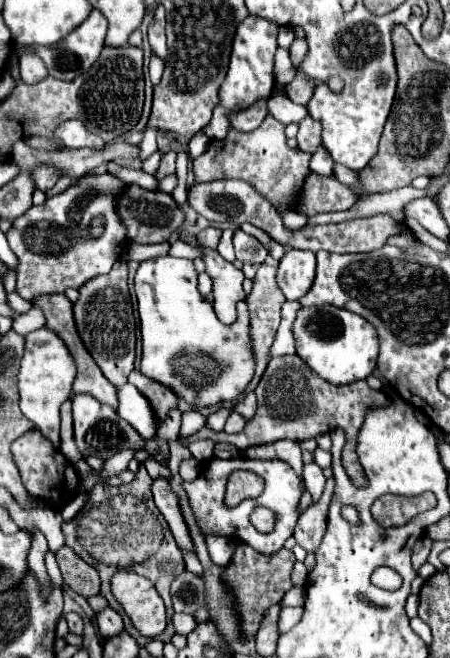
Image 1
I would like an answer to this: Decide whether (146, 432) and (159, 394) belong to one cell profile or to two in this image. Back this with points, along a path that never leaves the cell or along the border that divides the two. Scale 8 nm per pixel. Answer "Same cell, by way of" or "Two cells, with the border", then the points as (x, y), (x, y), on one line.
Two cells, with the border (128, 382), (132, 383), (145, 395), (146, 400), (150, 402), (151, 409), (154, 410), (155, 419), (159, 423)

